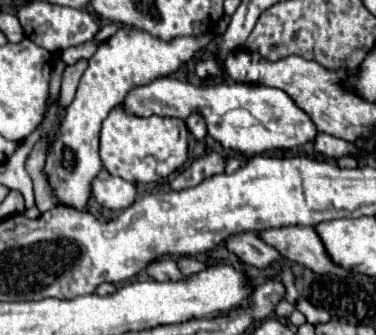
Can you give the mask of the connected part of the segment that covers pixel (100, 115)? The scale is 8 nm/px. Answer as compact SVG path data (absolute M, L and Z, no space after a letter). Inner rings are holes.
M119 28L111 38L99 44L79 82L77 96L67 108L67 114L55 132L45 160L45 176L59 204L71 206L75 210L87 208L93 180L103 168L99 158L99 130L107 114L123 102L125 92L129 92L133 84L147 84L157 76L173 74L183 62L191 60L199 50L203 50L211 42L211 38L211 34L205 34L197 38L189 36L165 42L143 30Z

